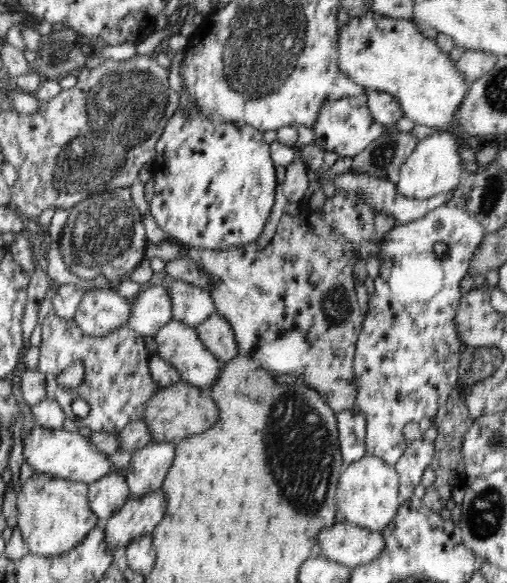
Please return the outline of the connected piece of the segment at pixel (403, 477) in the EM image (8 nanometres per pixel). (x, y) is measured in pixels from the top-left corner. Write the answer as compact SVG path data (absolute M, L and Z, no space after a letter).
M428 439L414 440L406 446L403 456L394 464L399 477L399 496L401 501L413 498L415 488L421 482L423 472L430 467L435 445Z

